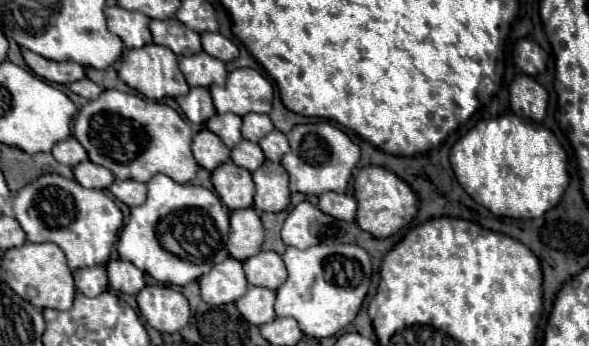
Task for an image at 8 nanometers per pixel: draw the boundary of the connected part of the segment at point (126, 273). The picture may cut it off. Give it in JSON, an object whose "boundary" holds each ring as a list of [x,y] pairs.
{"boundary":[[[115,259],[107,263],[107,275],[109,275],[109,285],[115,291],[127,293],[127,295],[137,295],[145,287],[145,275],[139,271],[133,263]]]}

